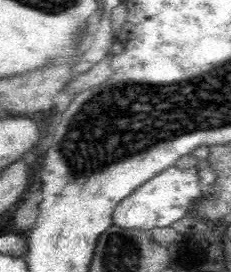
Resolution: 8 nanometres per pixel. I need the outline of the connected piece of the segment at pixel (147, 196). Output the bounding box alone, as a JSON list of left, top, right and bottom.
[112,165,203,231]

